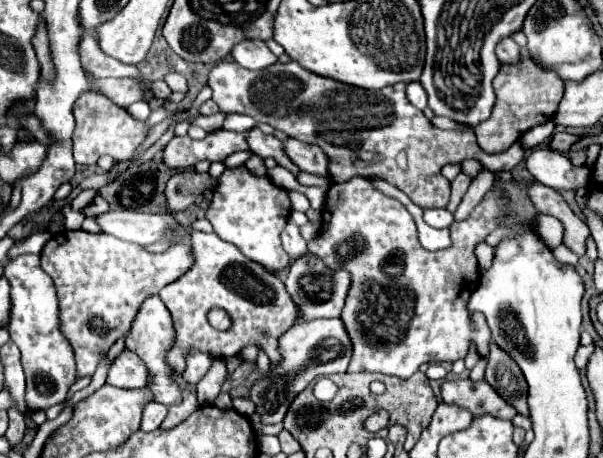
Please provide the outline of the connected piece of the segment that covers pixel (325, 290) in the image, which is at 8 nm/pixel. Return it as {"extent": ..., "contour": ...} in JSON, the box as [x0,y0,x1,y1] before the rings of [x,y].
{"extent":[286,253,352,323],"contour":[[[312,253],[294,259],[290,265],[290,275],[286,279],[288,293],[296,299],[296,305],[300,307],[302,323],[320,319],[320,317],[340,317],[348,291],[350,291],[350,285],[352,285],[352,279],[346,269],[338,269],[338,271],[330,269],[320,257],[312,255]]]}

